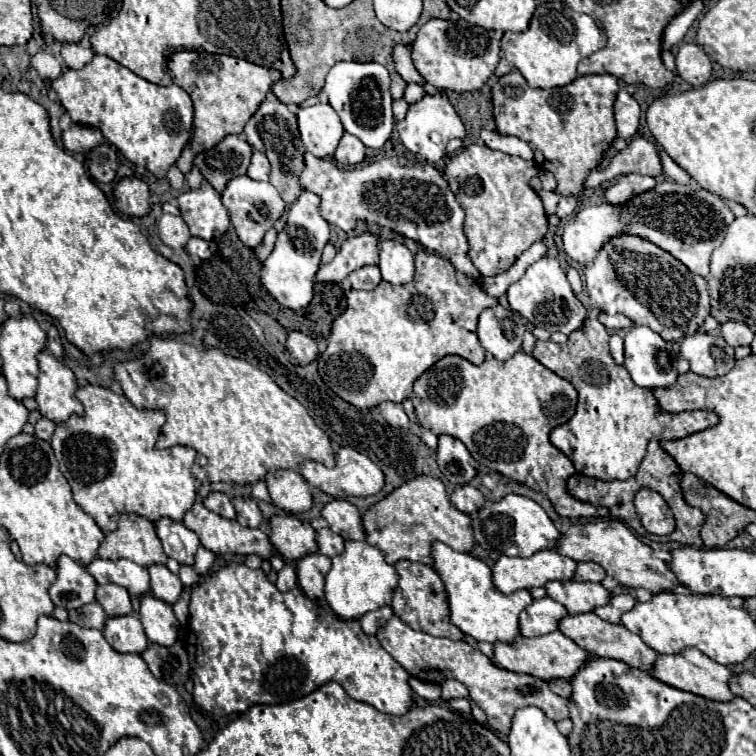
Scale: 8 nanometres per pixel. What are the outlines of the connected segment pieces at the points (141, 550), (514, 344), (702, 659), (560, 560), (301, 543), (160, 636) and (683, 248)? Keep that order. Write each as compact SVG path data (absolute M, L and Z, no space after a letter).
M124 513L118 519L118 529L106 533L100 543L98 555L102 559L130 559L142 567L154 563L166 563L166 553L162 551L160 539L154 531L152 521L136 513Z
M500 305L482 311L478 319L478 339L482 347L500 361L510 359L520 351L524 331L524 319L516 311Z
M682 649L680 653L674 655L658 655L656 657L656 665L652 665L652 677L656 677L658 681L664 681L670 687L676 687L680 691L688 691L706 699L714 699L714 701L730 701L734 695L728 689L728 681L732 677L732 671L712 659L708 659L706 655L702 655L698 649Z
M544 549L532 557L506 557L500 555L492 567L492 583L502 593L518 589L544 587L548 581L572 579L576 561L558 555L554 549Z
M274 515L270 517L272 547L290 561L298 561L308 553L316 553L316 531L310 523L300 521L296 515Z
M152 593L140 595L140 623L152 643L170 647L178 635L178 619L172 613L172 607Z
M666 179L650 191L630 197L624 205L598 203L582 209L566 223L562 243L570 259L578 261L580 265L588 265L596 259L598 251L612 237L618 237L620 233L632 233L634 237L644 237L646 241L652 241L654 245L662 247L678 261L682 261L692 273L706 277L710 255L724 241L728 225L732 221L732 211L718 195L704 191L696 183L680 185L672 179Z

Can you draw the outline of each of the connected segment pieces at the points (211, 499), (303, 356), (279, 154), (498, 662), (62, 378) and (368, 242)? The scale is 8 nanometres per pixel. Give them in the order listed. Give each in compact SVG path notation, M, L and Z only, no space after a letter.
M212 491L212 493L208 493L208 497L202 503L204 503L206 509L210 509L216 515L222 515L226 519L234 519L236 517L236 511L234 511L234 507L232 507L232 503L230 503L226 493Z
M290 331L288 333L288 341L286 341L286 349L290 351L290 355L300 363L300 365L308 365L318 357L318 345L312 337L300 333L300 331Z
M264 99L260 109L254 113L254 117L246 123L244 127L246 141L254 147L266 153L268 161L272 163L272 173L270 173L270 183L278 189L282 199L286 203L294 203L302 191L298 185L298 175L304 167L302 155L304 155L304 143L300 141L298 133L298 123L296 123L296 113L288 109L288 105L272 99Z
M552 631L548 635L540 635L540 637L532 637L532 639L520 635L520 637L516 637L516 641L508 641L508 643L496 641L492 663L500 669L514 671L514 673L528 673L528 675L540 677L544 681L550 681L552 677L570 681L570 677L578 671L580 665L586 663L588 657L590 657L590 653L580 649L572 639L566 639L560 631Z
M50 351L38 353L38 391L36 391L36 403L42 417L48 417L50 421L66 421L72 413L82 415L84 407L76 399L76 377L70 371L70 367L56 359Z
M372 233L350 237L342 243L328 265L320 265L316 279L324 283L342 283L352 271L378 263L378 239Z

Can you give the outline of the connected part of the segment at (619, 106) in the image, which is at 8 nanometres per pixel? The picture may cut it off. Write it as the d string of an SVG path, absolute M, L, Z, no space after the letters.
M620 91L614 103L614 115L616 115L616 127L618 127L618 137L630 139L638 131L638 121L640 121L640 105L632 95L626 91Z

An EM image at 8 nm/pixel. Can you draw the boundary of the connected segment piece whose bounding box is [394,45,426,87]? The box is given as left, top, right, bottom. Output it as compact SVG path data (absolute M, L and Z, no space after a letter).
M394 47L394 61L396 61L396 71L402 75L402 79L406 79L408 83L416 83L424 87L424 77L420 77L420 73L416 71L416 67L412 65L410 59L410 47Z

